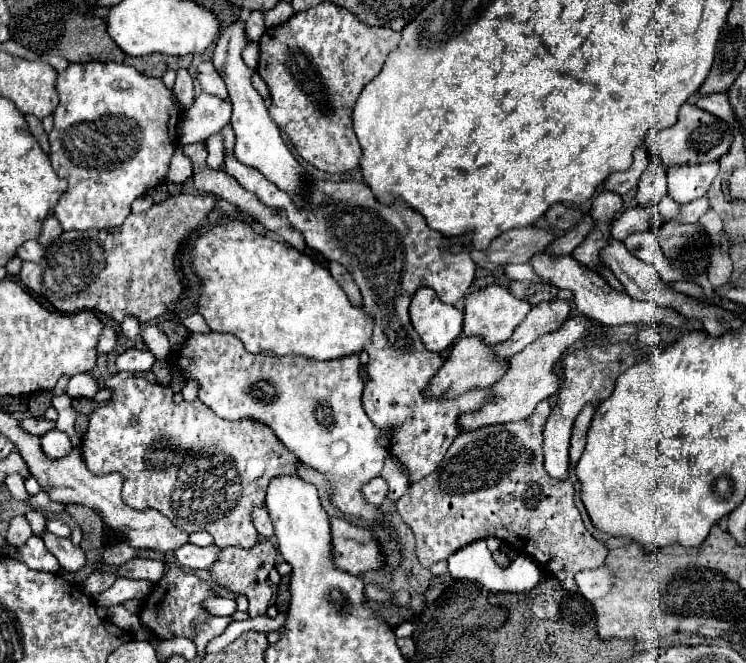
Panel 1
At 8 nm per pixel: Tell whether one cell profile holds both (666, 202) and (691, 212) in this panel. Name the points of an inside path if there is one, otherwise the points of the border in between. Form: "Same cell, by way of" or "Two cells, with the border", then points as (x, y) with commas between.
Two cells, with the border (664, 219), (674, 217), (677, 214), (677, 211), (679, 210), (679, 205)

